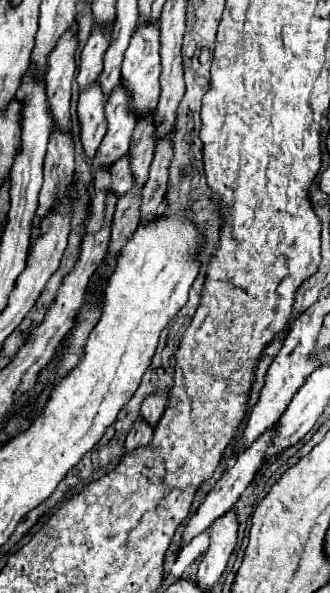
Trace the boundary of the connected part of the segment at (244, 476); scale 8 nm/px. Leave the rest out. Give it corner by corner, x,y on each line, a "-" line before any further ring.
273,429
265,431
245,453
241,453
241,455
235,459
235,463
223,473
223,477
217,481
217,485
209,491
209,495
207,495
205,501
201,503
201,507
199,507
199,509
195,511
195,515
189,519
189,523
187,523
185,531
183,531
183,539
181,539
181,543
179,543
179,551
181,551
183,547
187,547
193,537
197,537
201,531
205,531
217,517
221,517
223,513
227,513
227,511
235,505
235,501
237,501
237,499
241,497
241,493
251,485
251,481
255,479
257,471
261,469
261,465
263,465
263,451
267,449
267,443
271,441
271,437
273,437

